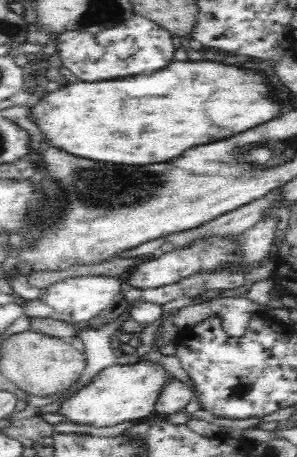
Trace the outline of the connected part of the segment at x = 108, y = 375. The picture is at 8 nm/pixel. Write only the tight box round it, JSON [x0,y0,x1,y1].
[58,361,176,426]

